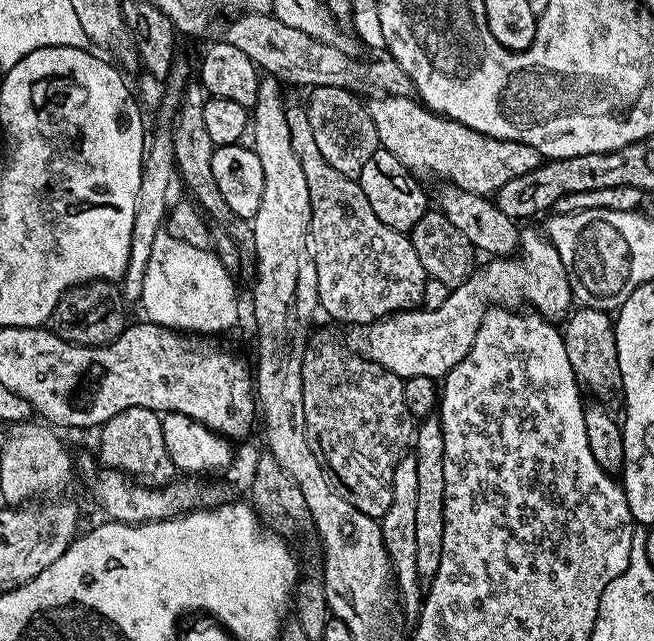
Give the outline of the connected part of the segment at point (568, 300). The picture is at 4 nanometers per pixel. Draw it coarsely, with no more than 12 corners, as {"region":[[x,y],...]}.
{"region":[[543,231],[481,263],[437,309],[347,329],[347,347],[405,381],[439,381],[493,306],[567,321],[572,281]]}

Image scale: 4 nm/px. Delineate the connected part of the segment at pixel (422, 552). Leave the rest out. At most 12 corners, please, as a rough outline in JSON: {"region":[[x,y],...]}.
{"region":[[439,415],[415,425],[414,558],[420,577],[442,566],[446,466]]}

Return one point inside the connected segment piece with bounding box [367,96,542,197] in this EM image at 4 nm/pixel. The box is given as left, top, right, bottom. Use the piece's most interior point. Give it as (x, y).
(424, 141)

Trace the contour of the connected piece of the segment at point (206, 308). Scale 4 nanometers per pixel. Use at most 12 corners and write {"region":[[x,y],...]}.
{"region":[[154,238],[139,307],[185,334],[240,320],[208,248]]}

